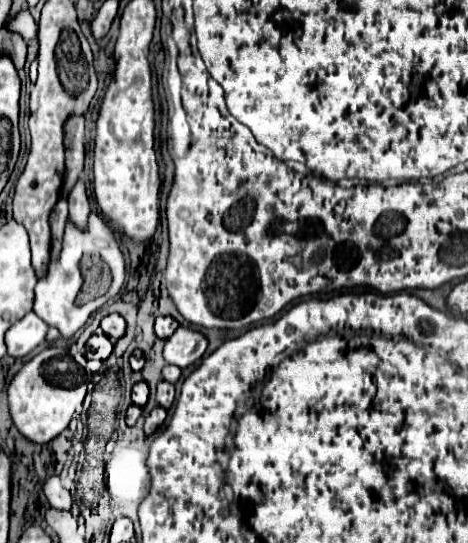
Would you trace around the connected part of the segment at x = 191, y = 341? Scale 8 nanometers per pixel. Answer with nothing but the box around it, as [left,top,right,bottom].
[163,327,207,369]

